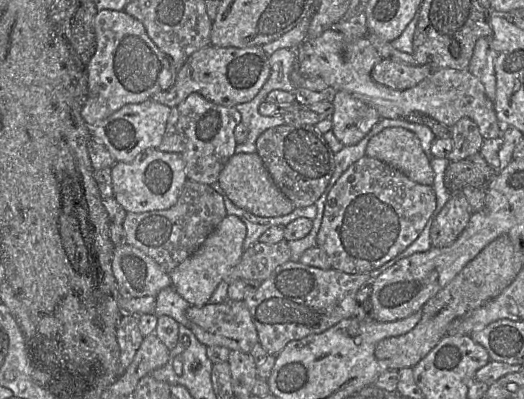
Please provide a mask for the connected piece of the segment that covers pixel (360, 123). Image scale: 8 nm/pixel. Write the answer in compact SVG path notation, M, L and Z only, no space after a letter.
M337 91L332 103L332 131L344 146L359 143L381 119L372 105L346 91Z

